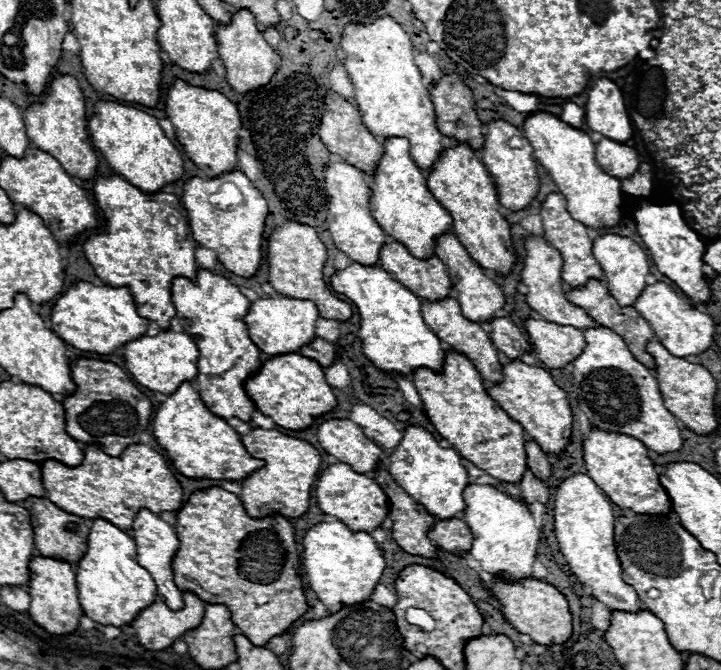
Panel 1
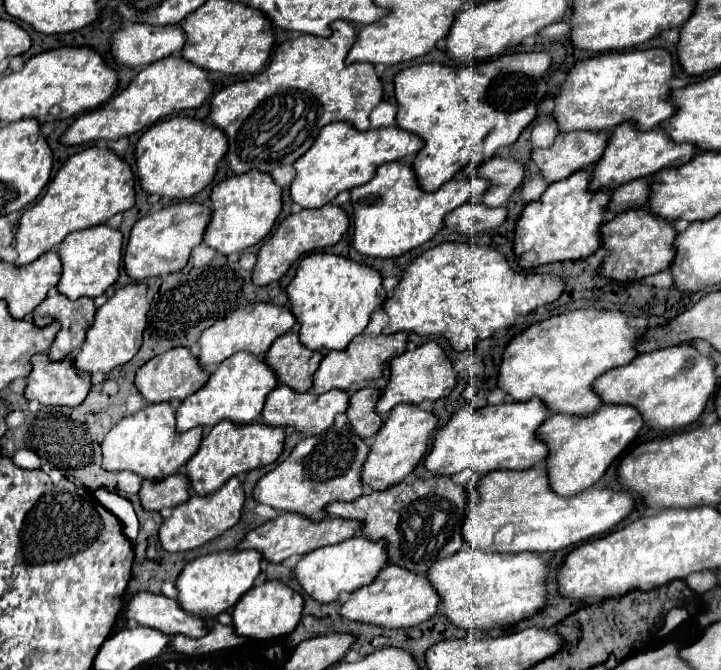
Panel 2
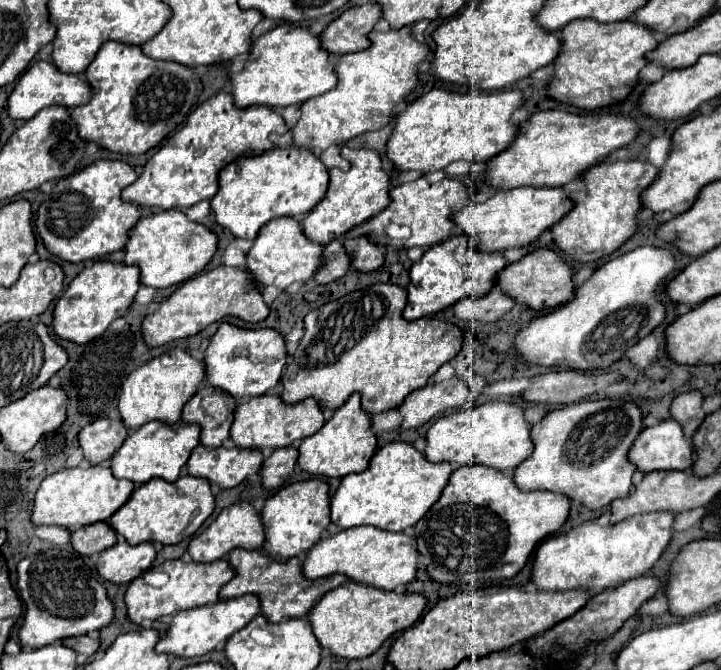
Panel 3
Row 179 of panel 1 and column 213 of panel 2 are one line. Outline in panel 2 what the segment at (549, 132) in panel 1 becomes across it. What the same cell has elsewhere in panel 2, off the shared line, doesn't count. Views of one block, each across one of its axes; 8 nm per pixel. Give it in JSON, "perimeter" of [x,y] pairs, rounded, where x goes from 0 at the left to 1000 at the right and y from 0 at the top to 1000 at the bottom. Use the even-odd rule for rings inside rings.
{"perimeter":[[[308,821],[277,830],[258,842],[252,857],[244,866],[247,899],[264,916],[275,916],[283,922],[300,922],[305,913],[325,904],[336,887],[341,887],[361,860],[363,827],[358,821]]]}

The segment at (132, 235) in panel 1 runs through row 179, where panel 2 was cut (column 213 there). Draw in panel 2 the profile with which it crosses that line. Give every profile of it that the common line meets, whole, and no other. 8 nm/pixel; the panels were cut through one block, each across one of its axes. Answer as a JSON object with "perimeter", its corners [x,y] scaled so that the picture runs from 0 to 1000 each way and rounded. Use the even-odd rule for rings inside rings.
{"perimeter":[[[483,30],[460,36],[458,57],[441,57],[433,51],[416,51],[413,57],[391,63],[377,81],[372,99],[344,119],[330,119],[308,131],[294,146],[294,164],[288,179],[308,191],[316,203],[319,221],[313,230],[316,248],[325,260],[338,260],[350,251],[361,257],[377,257],[383,248],[408,245],[422,227],[430,224],[441,197],[460,182],[477,179],[497,194],[513,191],[513,167],[530,152],[530,122],[519,107],[519,96],[491,93],[480,96],[480,81],[497,60],[497,42]]]}

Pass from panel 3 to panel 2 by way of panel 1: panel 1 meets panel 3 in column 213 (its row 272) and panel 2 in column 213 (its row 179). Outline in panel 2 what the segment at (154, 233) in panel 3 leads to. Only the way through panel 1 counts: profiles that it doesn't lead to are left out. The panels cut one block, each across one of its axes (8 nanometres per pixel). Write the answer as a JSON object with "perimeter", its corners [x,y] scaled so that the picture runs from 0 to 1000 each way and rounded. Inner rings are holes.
{"perimeter":[[[341,257],[313,266],[294,284],[297,316],[286,340],[283,361],[308,379],[330,379],[358,361],[363,361],[380,340],[391,316],[391,281],[369,257]]]}

